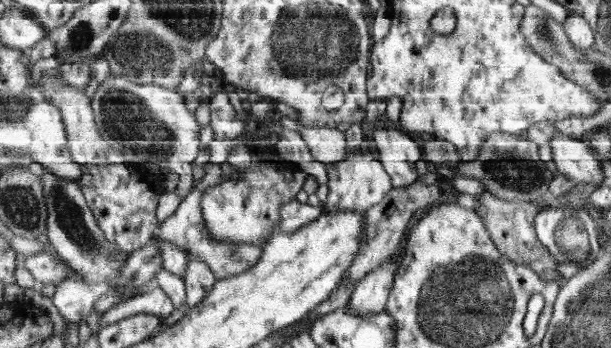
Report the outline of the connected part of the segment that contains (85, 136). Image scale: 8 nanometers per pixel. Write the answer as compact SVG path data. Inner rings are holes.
M55 67L41 72L39 79L39 89L45 93L49 103L55 107L60 107L63 111L63 122L65 122L66 132L68 133L69 147L72 152L73 160L81 165L109 165L124 163L125 157L119 149L113 147L109 141L103 138L97 120L95 120L95 111L92 107L92 99L79 89L75 89L71 83L65 83L61 77L60 67Z

